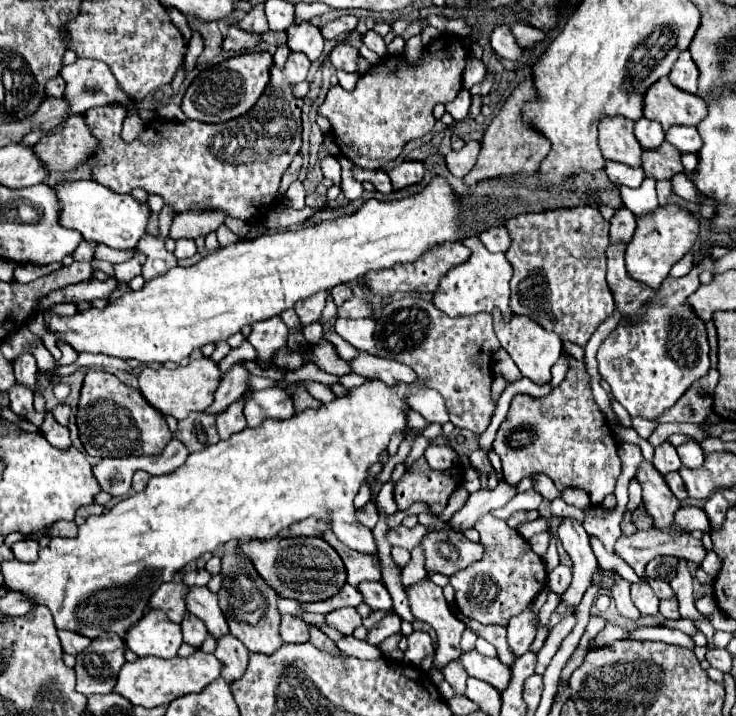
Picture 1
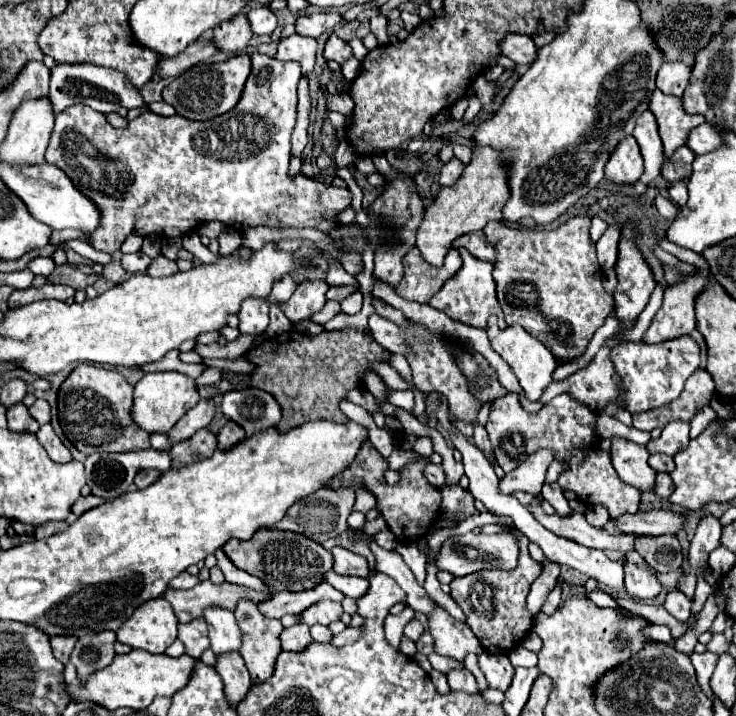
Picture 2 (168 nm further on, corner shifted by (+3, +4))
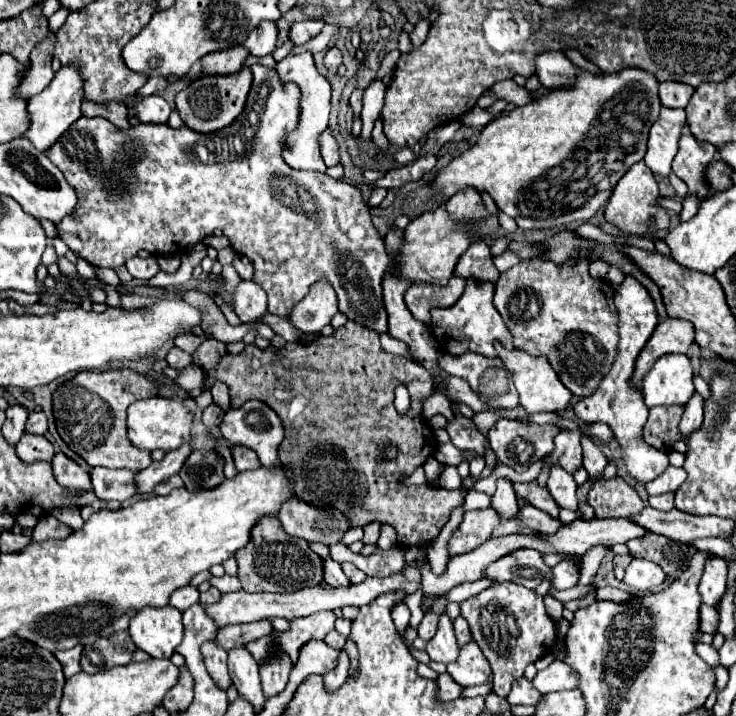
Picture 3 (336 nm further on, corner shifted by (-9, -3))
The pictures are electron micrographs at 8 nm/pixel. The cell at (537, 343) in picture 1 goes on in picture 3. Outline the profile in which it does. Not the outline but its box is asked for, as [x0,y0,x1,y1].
[496,348,572,414]

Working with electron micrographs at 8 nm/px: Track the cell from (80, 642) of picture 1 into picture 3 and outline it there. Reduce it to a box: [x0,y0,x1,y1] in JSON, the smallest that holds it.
[54,646,82,678]

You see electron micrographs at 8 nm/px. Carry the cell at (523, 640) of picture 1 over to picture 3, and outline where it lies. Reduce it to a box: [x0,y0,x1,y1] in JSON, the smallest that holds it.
[552,560,580,590]

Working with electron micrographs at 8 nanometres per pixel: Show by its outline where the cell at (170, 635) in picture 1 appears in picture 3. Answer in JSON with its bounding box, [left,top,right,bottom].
[128,606,182,658]

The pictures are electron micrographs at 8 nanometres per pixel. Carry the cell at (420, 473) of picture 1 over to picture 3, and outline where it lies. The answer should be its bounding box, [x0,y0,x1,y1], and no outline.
[204,320,464,546]

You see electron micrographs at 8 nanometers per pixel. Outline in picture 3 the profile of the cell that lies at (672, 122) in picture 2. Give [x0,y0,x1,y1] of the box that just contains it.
[672,126,716,202]

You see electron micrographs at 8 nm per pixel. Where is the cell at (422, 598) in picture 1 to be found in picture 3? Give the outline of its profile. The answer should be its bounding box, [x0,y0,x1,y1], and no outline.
[448,642,492,686]

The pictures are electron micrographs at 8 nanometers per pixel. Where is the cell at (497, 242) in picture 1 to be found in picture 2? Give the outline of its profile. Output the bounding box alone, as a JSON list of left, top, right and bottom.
[452,231,496,261]

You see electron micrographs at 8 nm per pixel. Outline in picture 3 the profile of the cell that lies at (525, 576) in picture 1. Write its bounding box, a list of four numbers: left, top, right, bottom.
[460,582,556,698]

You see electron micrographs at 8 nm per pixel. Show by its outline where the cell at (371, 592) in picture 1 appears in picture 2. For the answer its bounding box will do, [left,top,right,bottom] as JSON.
[326,571,368,599]

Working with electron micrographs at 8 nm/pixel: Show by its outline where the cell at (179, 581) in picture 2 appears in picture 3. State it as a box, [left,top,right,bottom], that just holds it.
[170,586,200,612]

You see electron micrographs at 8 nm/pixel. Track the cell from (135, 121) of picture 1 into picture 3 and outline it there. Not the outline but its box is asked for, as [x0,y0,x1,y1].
[82,100,130,130]

